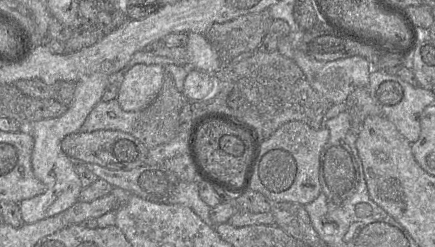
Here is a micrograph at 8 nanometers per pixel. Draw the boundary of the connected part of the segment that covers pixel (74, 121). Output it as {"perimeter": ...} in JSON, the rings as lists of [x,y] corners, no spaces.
{"perimeter":[[[97,73],[77,81],[73,101],[64,114],[59,117],[36,121],[26,128],[34,138],[31,156],[33,174],[46,185],[46,190],[40,195],[24,199],[18,203],[24,223],[35,223],[58,215],[79,200],[83,187],[75,170],[75,161],[63,152],[61,141],[65,136],[81,131],[81,127],[89,113],[102,100],[109,79],[110,75]]]}

